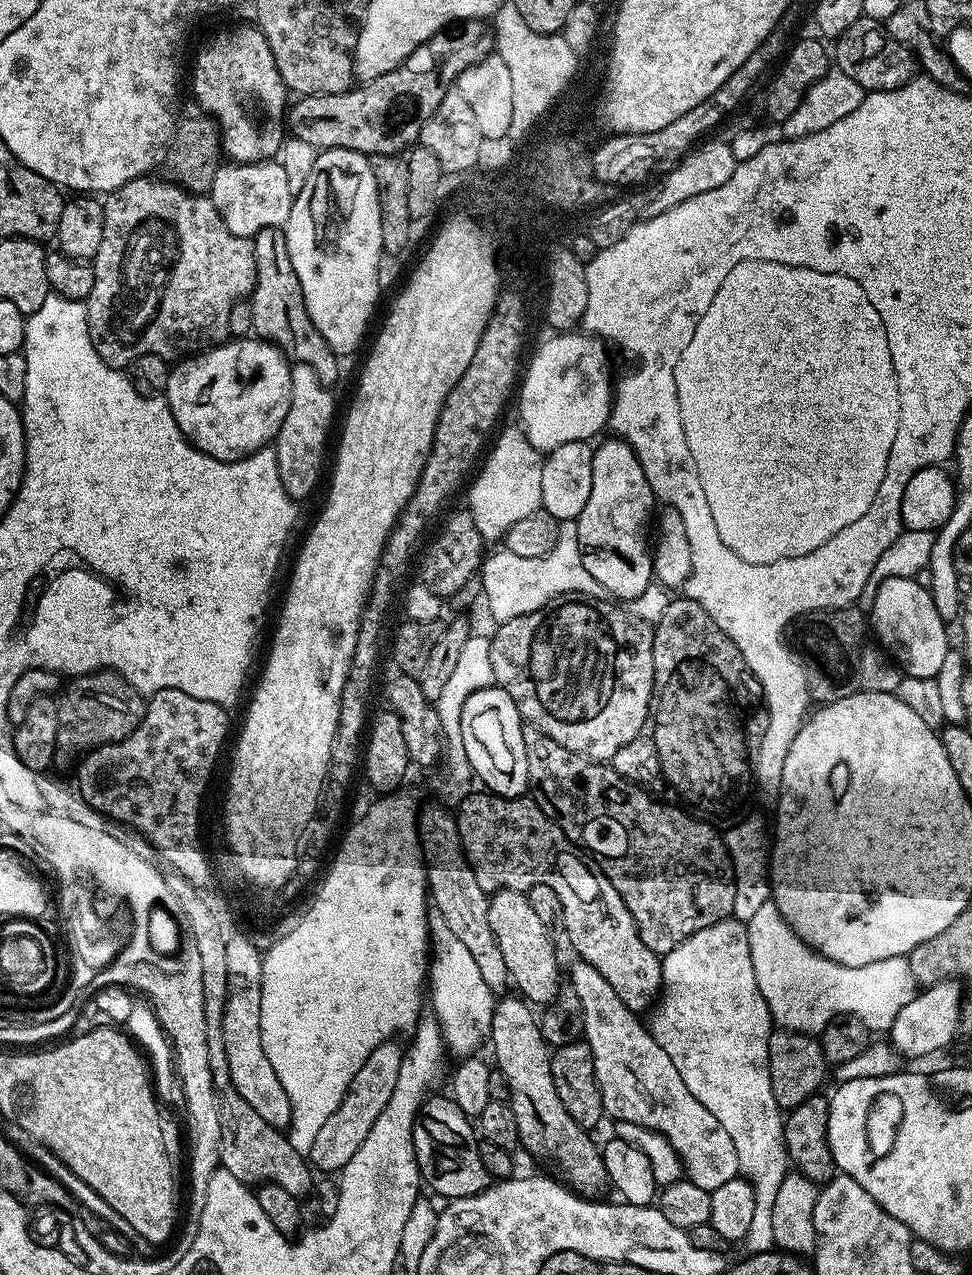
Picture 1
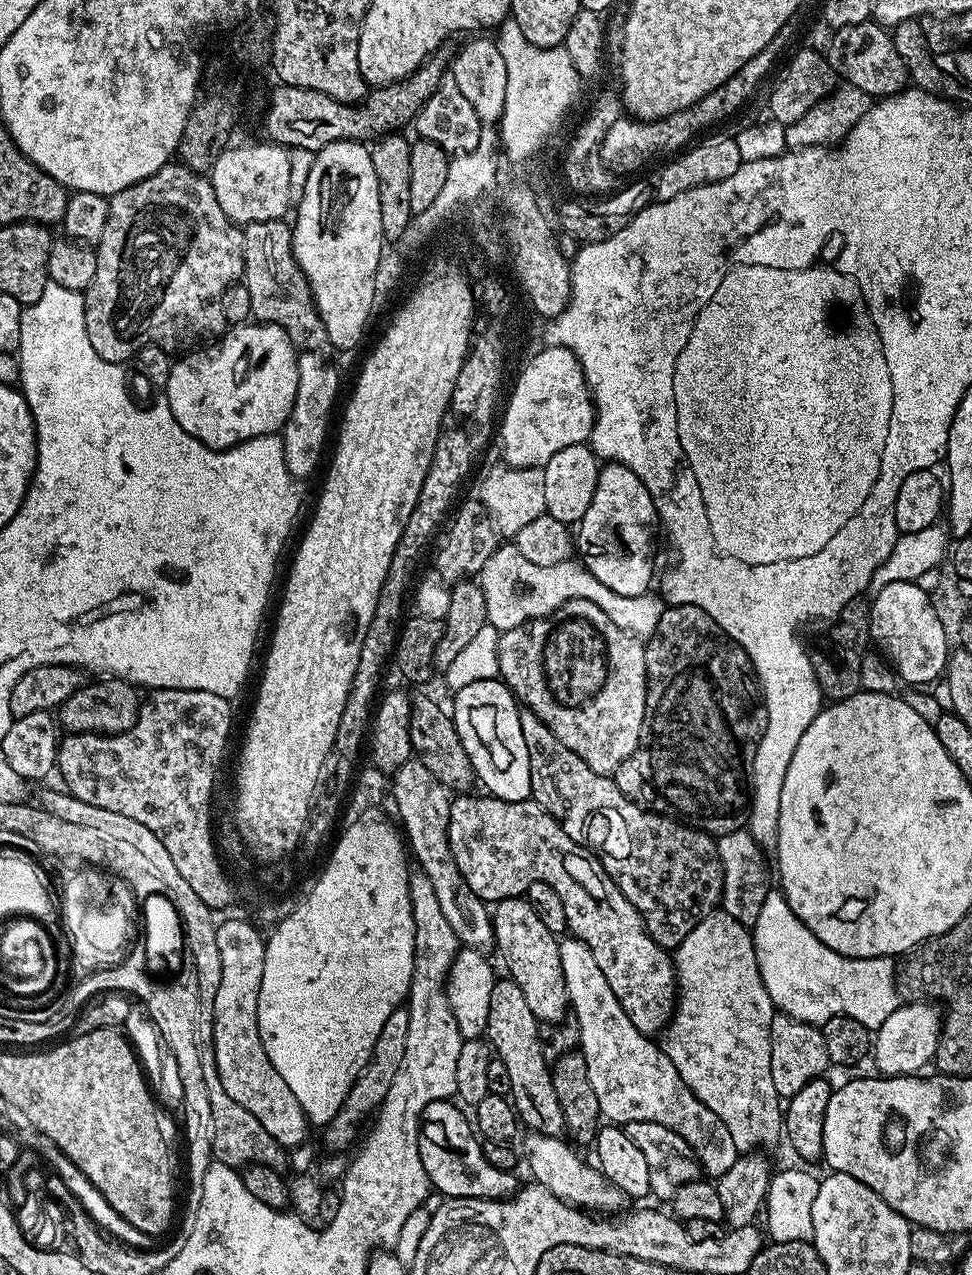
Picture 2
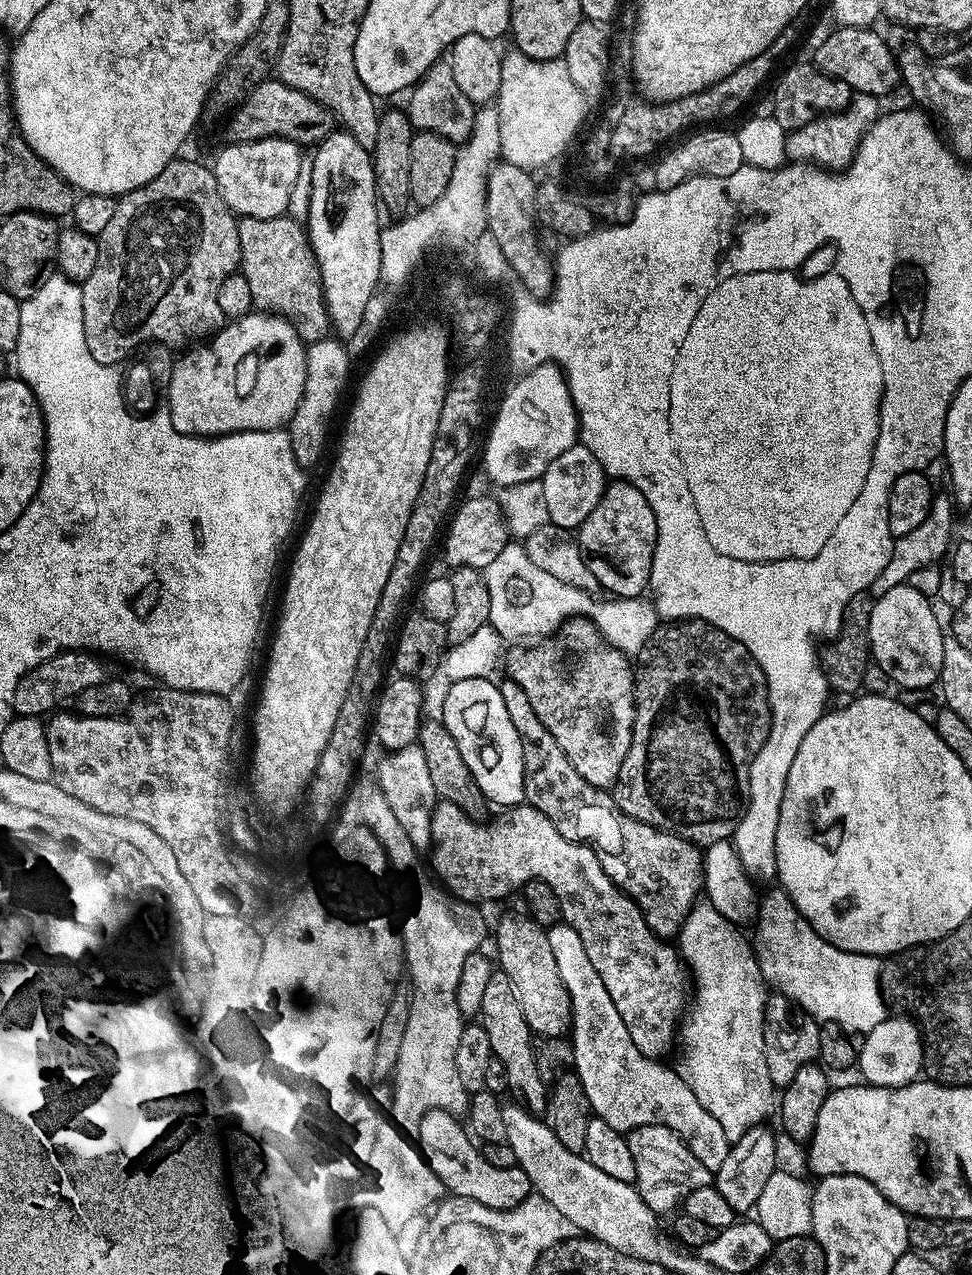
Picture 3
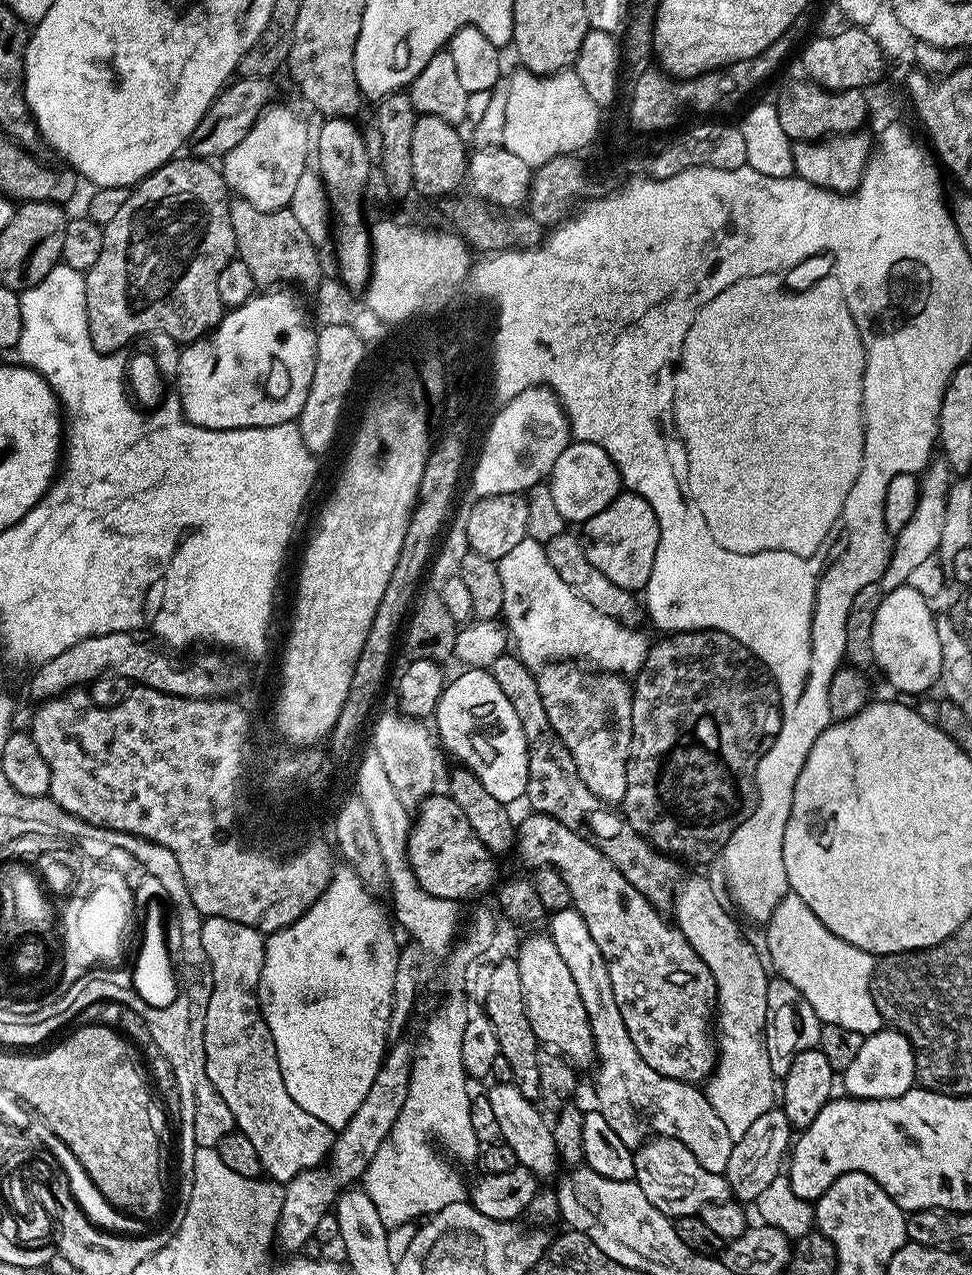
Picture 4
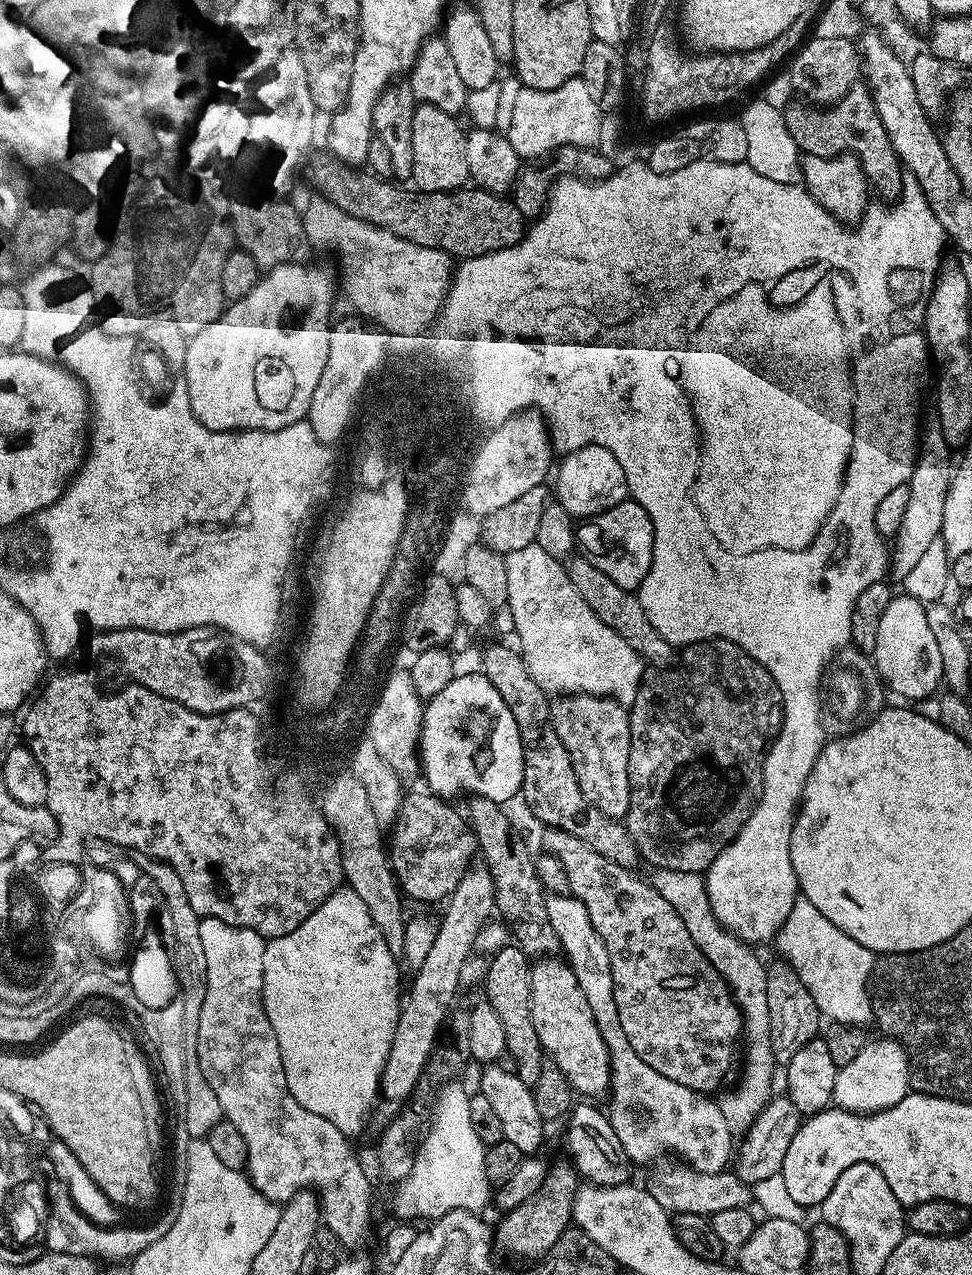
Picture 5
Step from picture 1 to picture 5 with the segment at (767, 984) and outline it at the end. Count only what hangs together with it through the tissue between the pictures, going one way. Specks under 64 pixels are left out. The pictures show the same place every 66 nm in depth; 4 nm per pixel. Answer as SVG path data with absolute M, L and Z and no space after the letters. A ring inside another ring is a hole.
M803 894L797 895L790 915L786 917L786 922L782 922L774 944L775 947L780 947L779 955L791 966L794 974L802 978L802 986L810 990L810 998L814 998L821 1017L838 1024L868 1026L873 1023L872 1003L868 997L868 975L876 964L877 953L862 946L862 942L854 942L850 934L838 930L838 926L834 926L834 922L830 922L830 918L826 918L826 914L822 914L822 910L818 910L818 906L814 906L814 902L810 902Z

